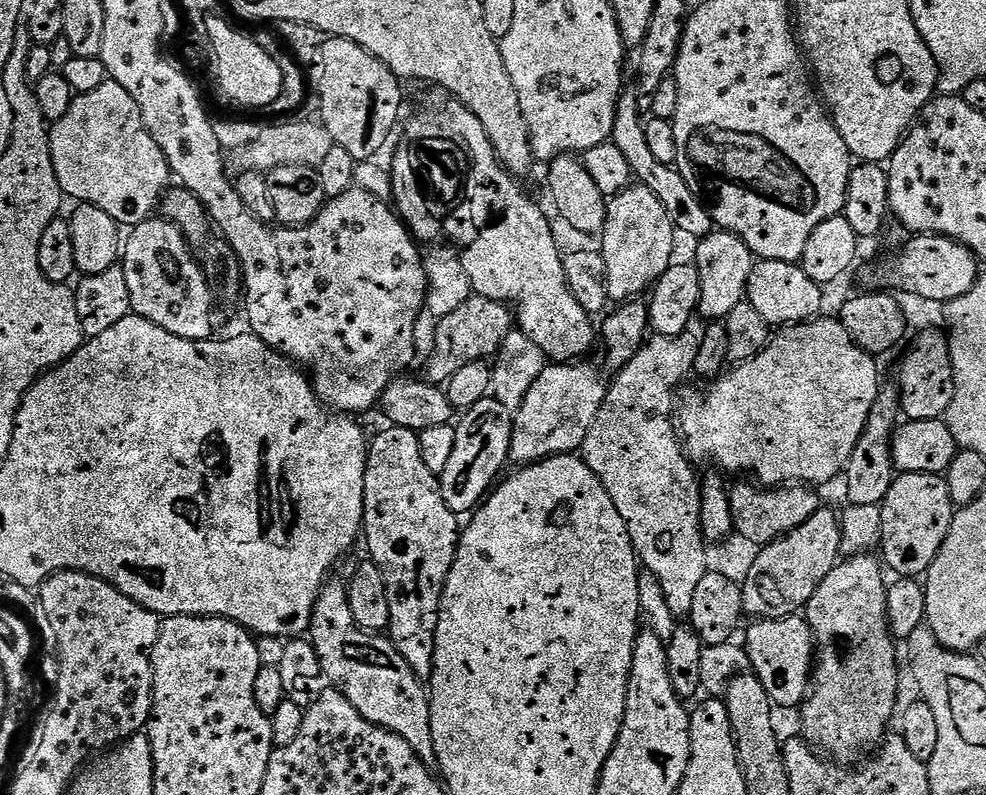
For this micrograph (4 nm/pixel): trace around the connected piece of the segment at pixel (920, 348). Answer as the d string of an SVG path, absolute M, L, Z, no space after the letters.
M932 328L912 344L912 349L900 364L900 411L910 420L939 420L948 413L954 398L954 370L950 358L948 337L943 331Z

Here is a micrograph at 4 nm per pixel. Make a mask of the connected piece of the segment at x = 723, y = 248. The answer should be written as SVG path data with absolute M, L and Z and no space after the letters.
M714 230L699 239L694 264L698 270L701 293L699 315L706 320L724 320L735 306L747 297L750 272L756 258L740 238L732 232Z

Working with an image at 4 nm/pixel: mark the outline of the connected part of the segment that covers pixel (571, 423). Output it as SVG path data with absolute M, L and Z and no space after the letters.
M624 302L619 305L617 312L609 311L603 317L602 324L602 344L604 340L604 364L607 370L600 364L584 364L588 362L552 362L538 374L536 381L530 386L526 394L525 401L519 409L514 412L512 422L512 441L508 451L509 461L513 465L523 466L526 464L537 464L540 460L545 460L551 456L566 456L575 453L583 446L586 434L590 431L590 426L594 423L594 418L598 415L599 407L602 406L603 399L606 398L610 385L610 373L615 374L620 368L626 367L646 341L646 333L649 331L648 305L644 302Z

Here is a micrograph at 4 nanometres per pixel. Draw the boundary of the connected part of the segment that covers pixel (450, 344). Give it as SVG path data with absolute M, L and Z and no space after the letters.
M471 295L458 310L451 311L437 322L434 350L426 356L428 383L437 386L447 385L448 380L454 378L458 370L462 370L462 366L470 366L470 362L475 360L487 361L495 357L503 340L513 329L514 312L509 305L485 296Z

